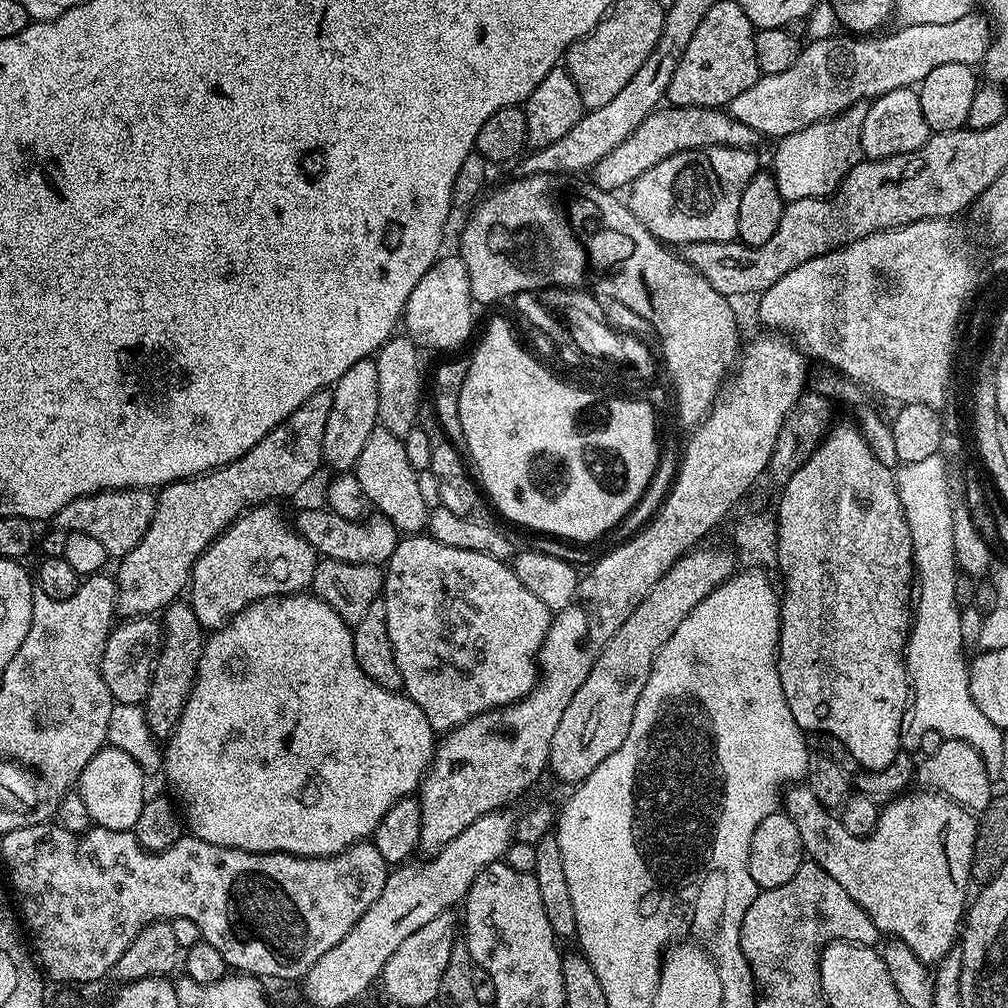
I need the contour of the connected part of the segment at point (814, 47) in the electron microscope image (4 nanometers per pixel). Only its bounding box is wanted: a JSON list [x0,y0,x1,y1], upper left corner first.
[726,10,994,138]

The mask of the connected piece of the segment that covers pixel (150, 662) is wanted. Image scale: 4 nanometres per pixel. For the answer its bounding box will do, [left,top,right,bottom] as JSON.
[102,616,162,705]

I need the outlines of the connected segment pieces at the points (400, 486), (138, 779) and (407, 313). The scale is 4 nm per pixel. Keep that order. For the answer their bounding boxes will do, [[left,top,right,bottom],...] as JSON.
[[354,426,430,534],[78,746,146,832],[402,255,474,349]]

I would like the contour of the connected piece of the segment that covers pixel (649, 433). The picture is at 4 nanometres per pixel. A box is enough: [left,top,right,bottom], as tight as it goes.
[458,320,660,540]

